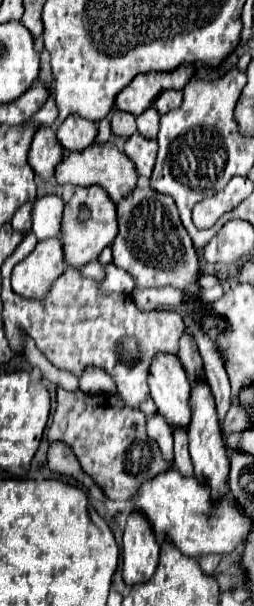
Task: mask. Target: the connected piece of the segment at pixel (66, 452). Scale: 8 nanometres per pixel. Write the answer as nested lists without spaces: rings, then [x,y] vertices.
[[[51,442],[49,454],[47,454],[47,462],[49,462],[49,468],[53,472],[69,474],[69,476],[77,478],[79,484],[83,484],[85,488],[97,488],[99,490],[95,480],[91,480],[89,474],[83,474],[83,468],[81,468],[79,460],[75,458],[75,454],[73,454],[69,444],[65,444],[65,442]]]

